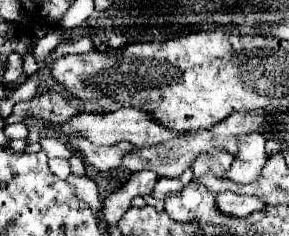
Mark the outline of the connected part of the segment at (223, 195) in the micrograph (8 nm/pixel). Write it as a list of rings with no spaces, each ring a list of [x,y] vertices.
[[[220,192],[216,194],[216,202],[218,208],[226,214],[234,214],[234,216],[246,216],[250,212],[262,210],[266,204],[262,198],[258,196],[242,196],[242,194],[234,194],[234,192]]]

